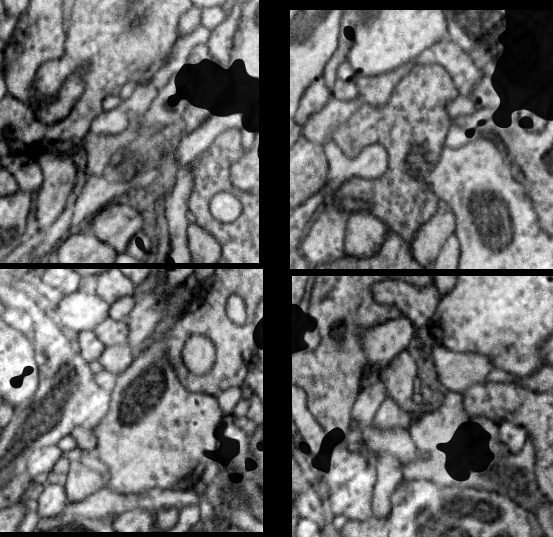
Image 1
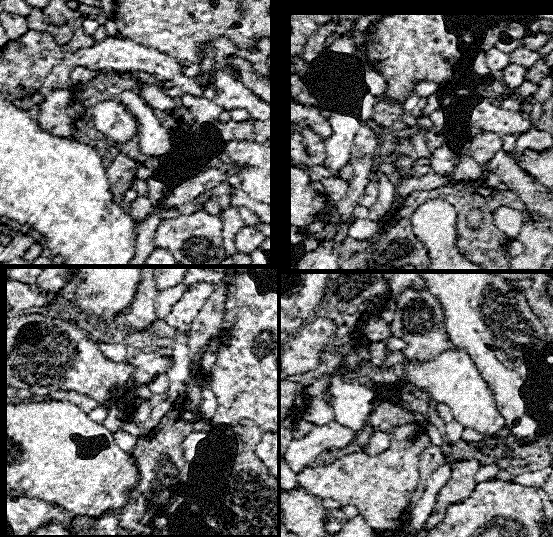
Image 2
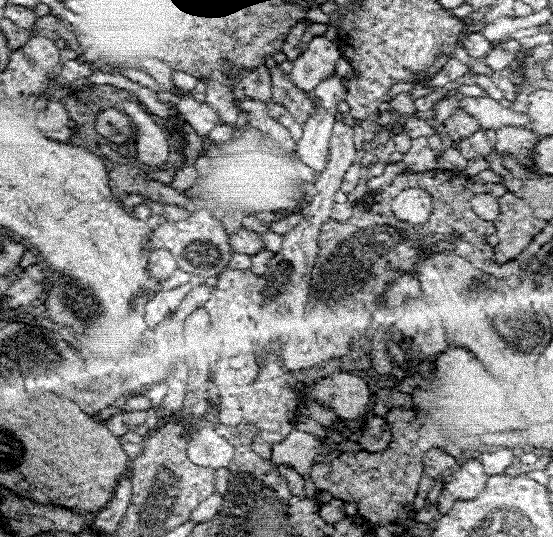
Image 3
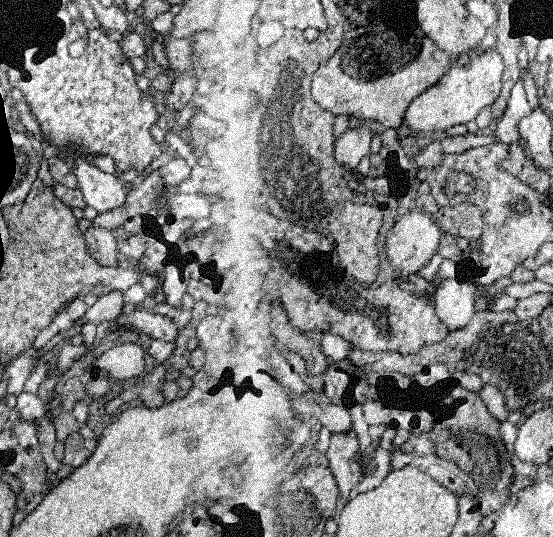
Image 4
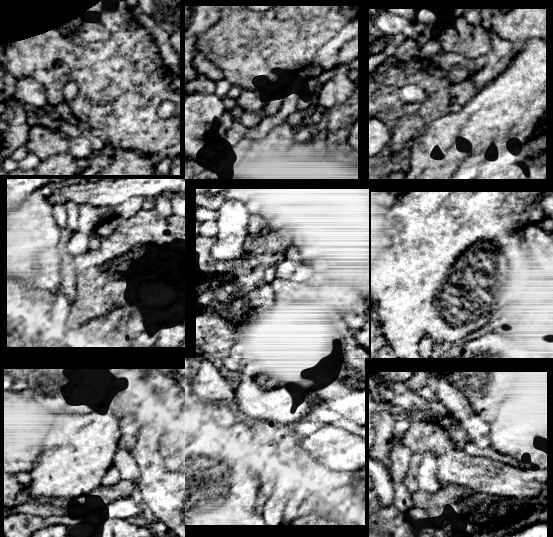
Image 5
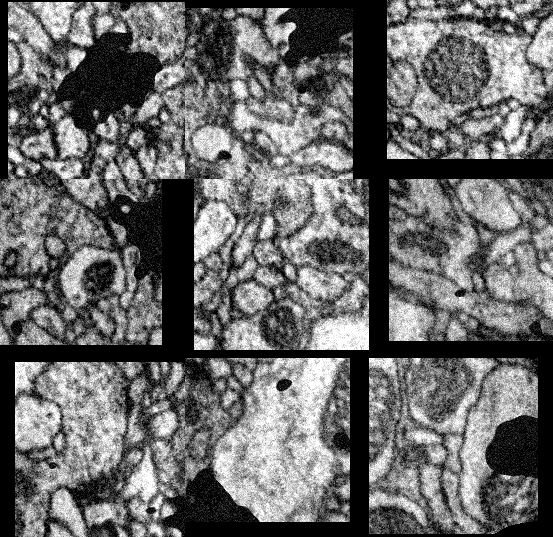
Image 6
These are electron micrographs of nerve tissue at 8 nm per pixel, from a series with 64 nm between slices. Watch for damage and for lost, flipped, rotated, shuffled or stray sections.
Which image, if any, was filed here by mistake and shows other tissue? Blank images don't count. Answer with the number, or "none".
1

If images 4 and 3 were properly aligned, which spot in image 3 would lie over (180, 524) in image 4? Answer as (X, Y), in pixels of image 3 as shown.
(7, 241)

